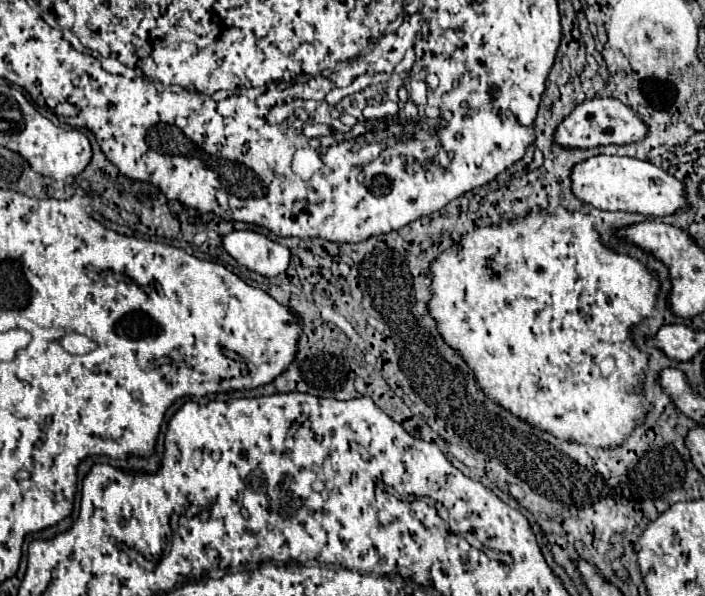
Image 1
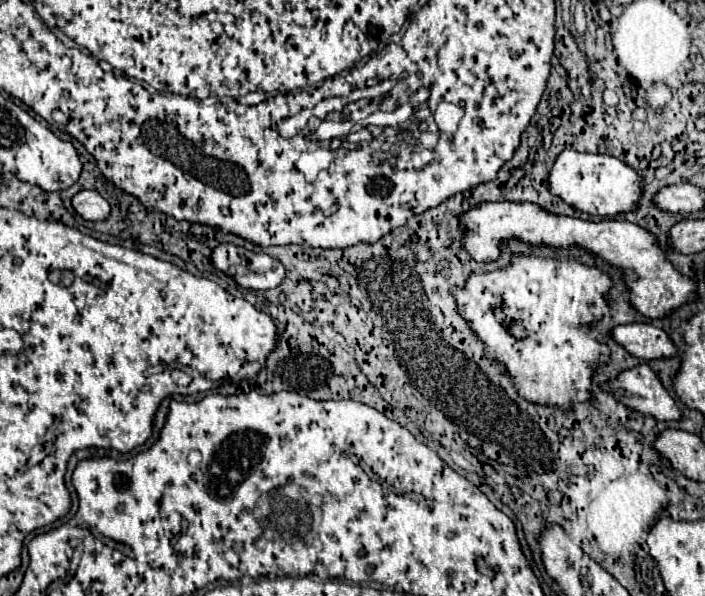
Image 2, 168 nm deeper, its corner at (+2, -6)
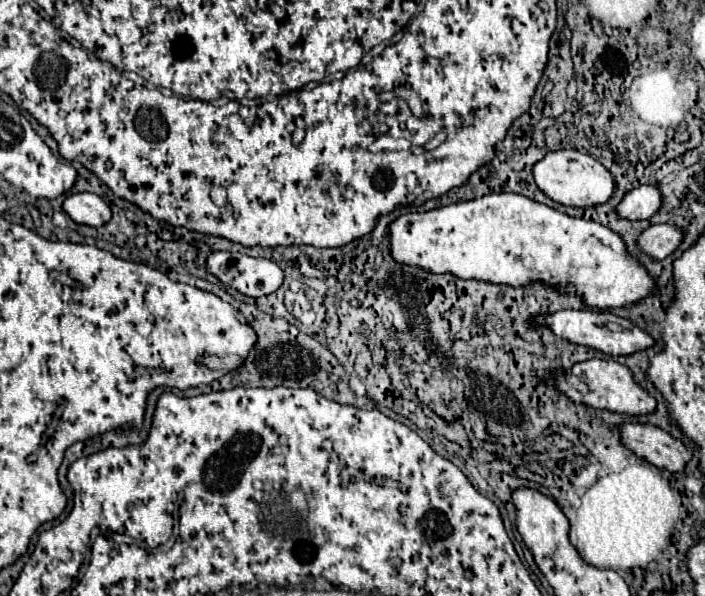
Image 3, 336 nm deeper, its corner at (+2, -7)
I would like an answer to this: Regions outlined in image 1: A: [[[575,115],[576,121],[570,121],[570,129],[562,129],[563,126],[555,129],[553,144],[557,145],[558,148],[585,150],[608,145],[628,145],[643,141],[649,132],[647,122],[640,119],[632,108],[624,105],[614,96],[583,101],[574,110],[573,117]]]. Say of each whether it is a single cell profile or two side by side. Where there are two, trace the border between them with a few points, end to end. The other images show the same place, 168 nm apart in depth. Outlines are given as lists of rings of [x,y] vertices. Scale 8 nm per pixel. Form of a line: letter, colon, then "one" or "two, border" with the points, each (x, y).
A: one

